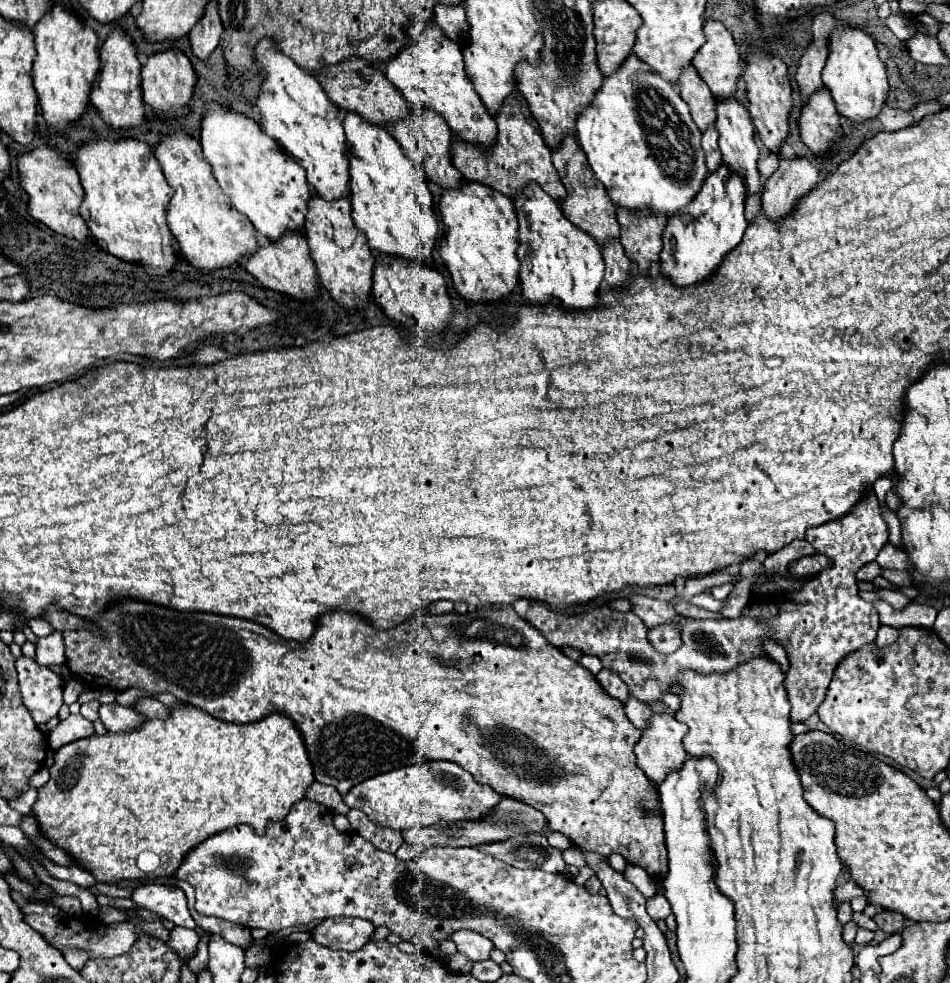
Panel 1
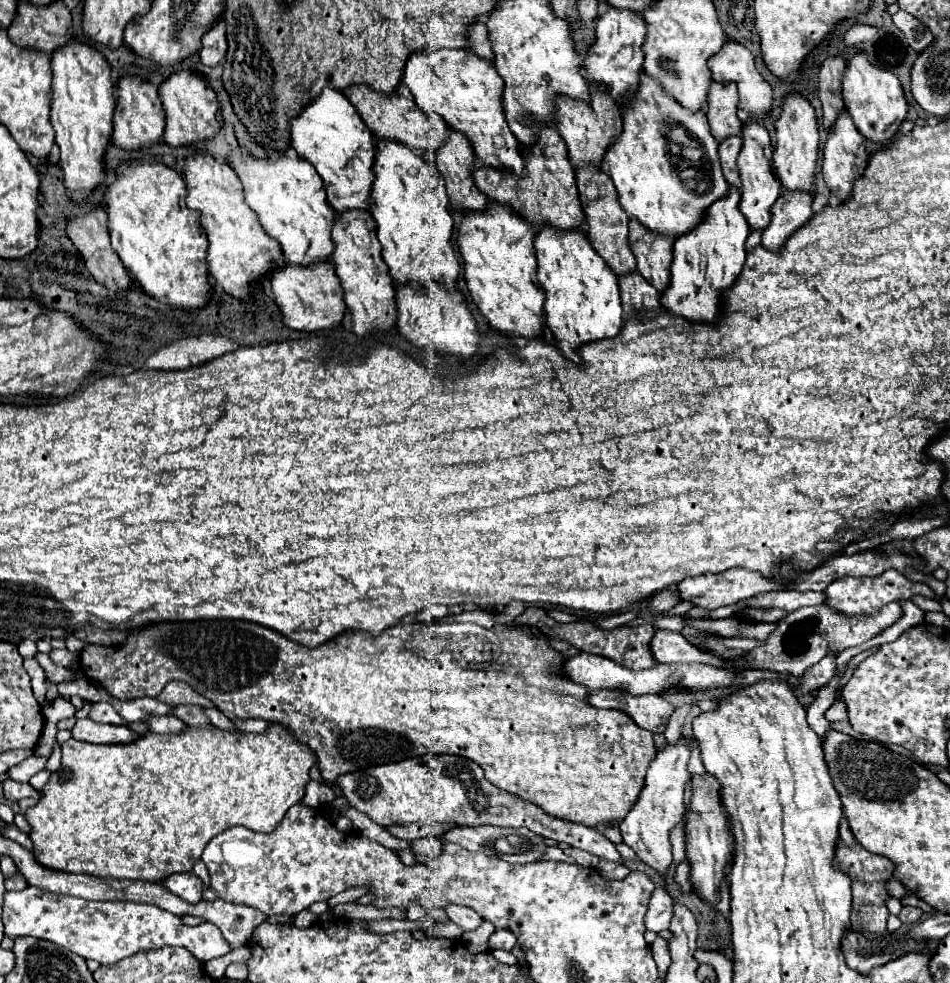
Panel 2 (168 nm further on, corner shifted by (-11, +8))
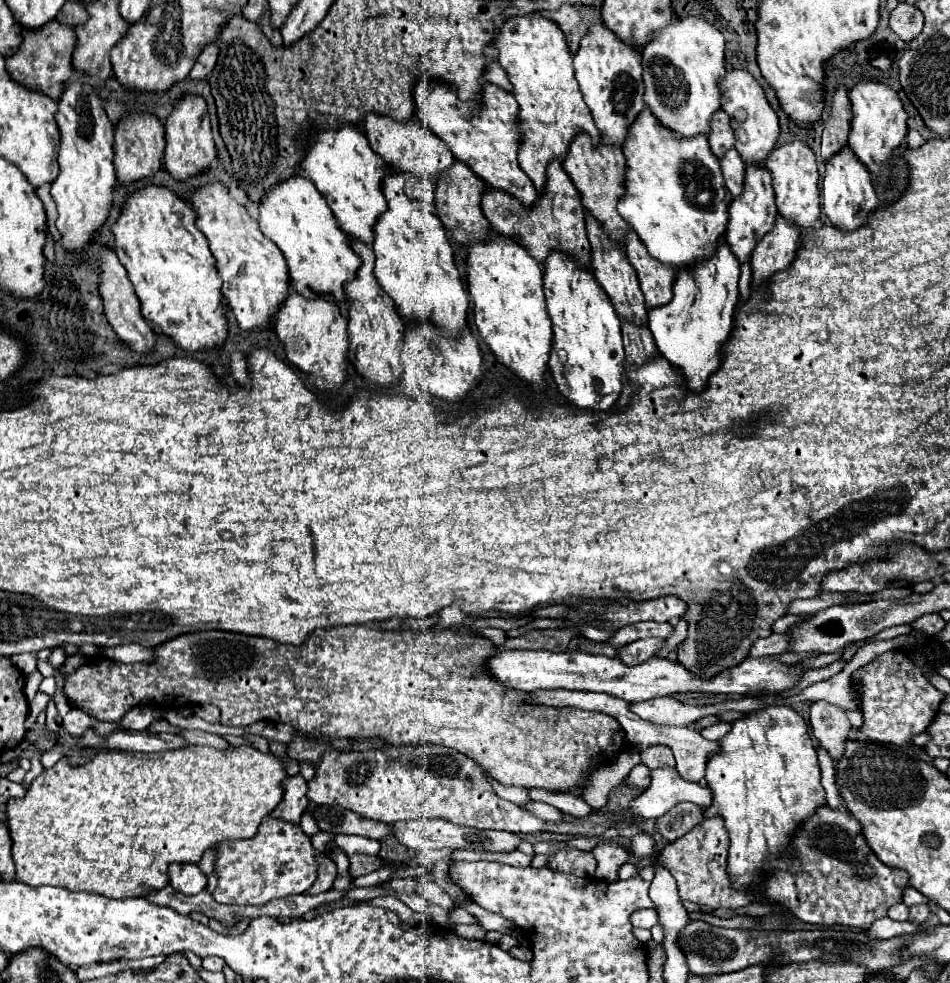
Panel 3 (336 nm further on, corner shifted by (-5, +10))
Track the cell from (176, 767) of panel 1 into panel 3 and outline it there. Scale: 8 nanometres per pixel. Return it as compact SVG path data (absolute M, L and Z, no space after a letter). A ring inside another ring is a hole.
M190 744L188 748L164 752L101 749L80 766L60 758L32 782L24 798L12 798L6 804L16 880L30 886L50 884L68 890L88 890L108 898L144 896L150 888L168 884L166 870L172 862L196 864L204 850L220 840L252 838L262 818L282 802L286 778L288 772L282 758L272 752L264 754L254 746L216 750Z

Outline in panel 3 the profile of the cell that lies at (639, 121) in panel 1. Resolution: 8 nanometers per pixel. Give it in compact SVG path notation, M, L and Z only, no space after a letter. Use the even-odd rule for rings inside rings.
M646 108L638 114L636 122L628 126L628 136L622 144L622 150L626 156L626 174L624 194L618 200L618 214L640 236L648 252L656 260L674 268L710 256L716 248L716 242L726 230L728 204L732 202L732 194L728 192L728 188L724 188L718 158L710 152L706 136L698 134L692 138L680 138L670 128L662 126L660 120L656 120L656 116Z

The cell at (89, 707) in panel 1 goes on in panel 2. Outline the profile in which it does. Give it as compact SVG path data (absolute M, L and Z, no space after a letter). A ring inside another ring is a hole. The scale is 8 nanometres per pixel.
M96 702L92 704L90 710L90 720L98 722L98 724L114 724L114 726L126 726L126 720L114 710L114 706L110 702Z

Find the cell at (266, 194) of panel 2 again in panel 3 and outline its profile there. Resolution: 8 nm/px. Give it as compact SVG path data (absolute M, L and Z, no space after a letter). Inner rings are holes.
M296 174L268 188L258 202L258 222L260 232L282 250L290 270L290 284L300 294L310 298L328 294L336 296L336 302L344 300L344 282L354 278L360 258L354 256L348 236L340 230L324 196L310 178Z

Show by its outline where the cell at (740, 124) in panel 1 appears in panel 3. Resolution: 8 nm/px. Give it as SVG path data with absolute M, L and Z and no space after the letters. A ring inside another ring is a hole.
M746 162L746 180L744 180L744 190L740 196L736 196L730 206L730 220L728 220L728 228L726 228L726 242L732 248L732 252L738 256L740 262L744 262L752 248L758 244L758 240L772 230L774 220L778 216L776 212L776 204L774 204L774 188L772 188L772 176L768 170L764 170L762 166L750 164Z

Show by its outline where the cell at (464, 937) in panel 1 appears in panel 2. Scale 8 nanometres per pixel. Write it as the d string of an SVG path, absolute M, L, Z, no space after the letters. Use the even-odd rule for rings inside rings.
M458 904L446 906L446 914L448 914L448 918L450 918L452 922L460 924L464 930L474 930L474 928L480 926L480 922L482 922L482 918L480 918L474 910L470 910L470 908L466 908L466 906L458 906Z

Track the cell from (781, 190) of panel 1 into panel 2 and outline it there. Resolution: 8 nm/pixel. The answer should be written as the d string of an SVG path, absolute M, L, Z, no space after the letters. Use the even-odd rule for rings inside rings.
M782 190L772 208L772 222L762 232L762 246L770 252L778 252L784 242L812 218L814 196L806 192Z

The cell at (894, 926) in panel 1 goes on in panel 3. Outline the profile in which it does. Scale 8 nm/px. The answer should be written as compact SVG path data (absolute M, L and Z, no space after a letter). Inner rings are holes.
M918 904L918 906L912 906L912 908L910 908L908 920L910 920L912 924L922 924L924 920L928 920L928 916L930 916L928 906L926 906L926 904Z

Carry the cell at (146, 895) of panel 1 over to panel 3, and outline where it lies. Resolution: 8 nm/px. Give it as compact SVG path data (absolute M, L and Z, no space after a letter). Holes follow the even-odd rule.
M172 864L168 868L170 886L186 896L194 896L206 888L206 876L196 864Z

